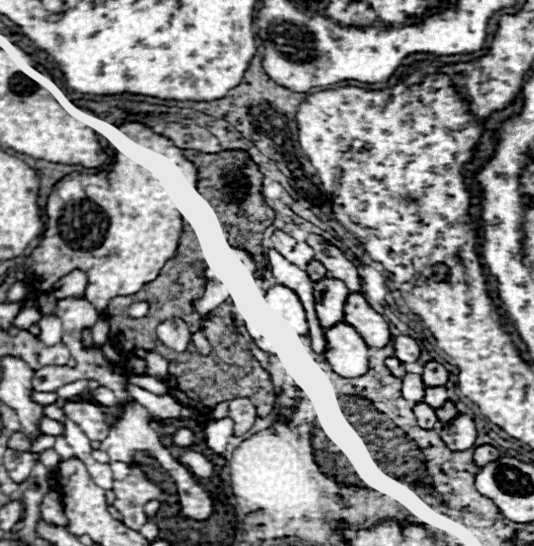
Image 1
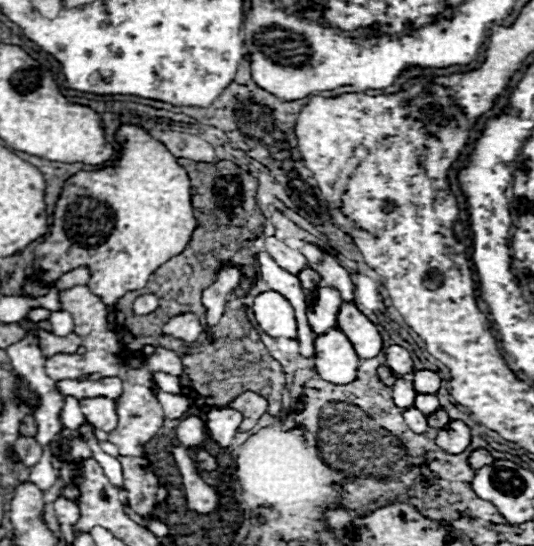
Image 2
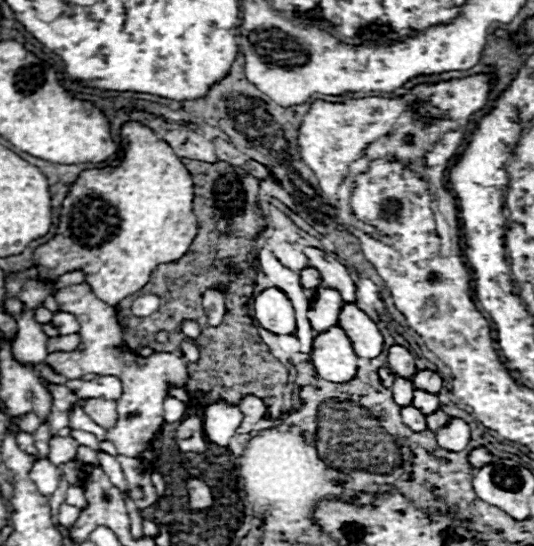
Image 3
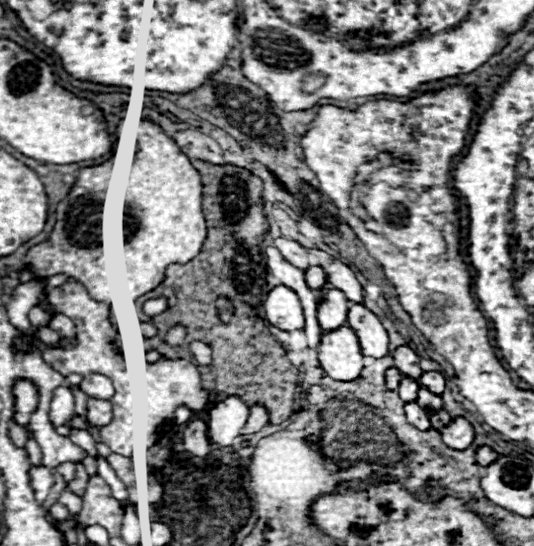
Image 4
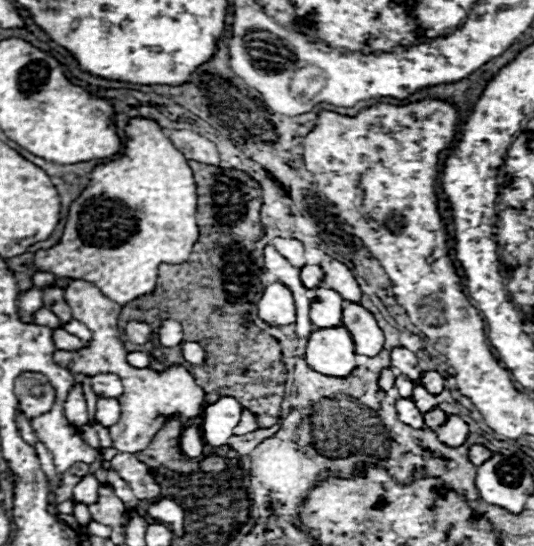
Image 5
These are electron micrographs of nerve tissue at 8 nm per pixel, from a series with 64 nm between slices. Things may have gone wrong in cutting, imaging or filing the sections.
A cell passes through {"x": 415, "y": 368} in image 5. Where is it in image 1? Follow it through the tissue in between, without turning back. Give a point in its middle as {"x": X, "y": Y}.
{"x": 407, "y": 350}

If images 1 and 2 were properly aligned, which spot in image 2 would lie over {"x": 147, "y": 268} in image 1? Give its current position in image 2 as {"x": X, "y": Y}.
{"x": 155, "y": 261}

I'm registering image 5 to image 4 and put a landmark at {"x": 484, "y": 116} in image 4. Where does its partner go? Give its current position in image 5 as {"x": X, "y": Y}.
{"x": 477, "y": 116}

